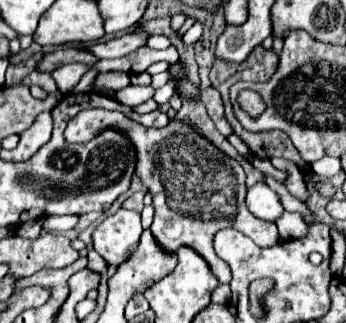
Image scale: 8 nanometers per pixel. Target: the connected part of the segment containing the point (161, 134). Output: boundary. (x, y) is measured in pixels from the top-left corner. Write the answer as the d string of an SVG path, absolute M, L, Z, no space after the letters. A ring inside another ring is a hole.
M85 109L69 121L65 139L69 143L87 143L93 139L93 135L99 135L105 129L121 131L137 149L135 175L153 195L155 221L151 229L163 249L177 251L181 245L189 245L207 259L211 271L221 283L231 283L229 265L213 251L213 237L217 231L233 227L237 231L243 231L253 239L253 243L263 248L273 247L281 241L275 223L257 219L245 207L247 175L243 167L235 159L225 155L219 147L215 147L205 135L201 135L201 131L193 123L171 119L167 127L149 129L119 111ZM193 177L197 177L195 183Z

